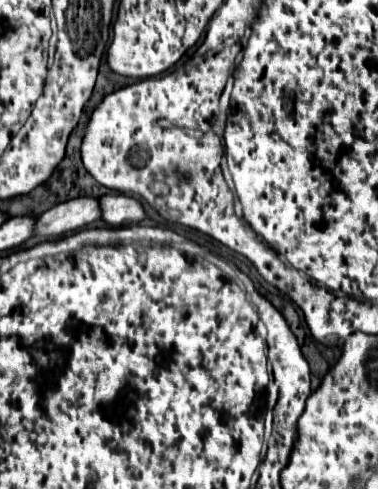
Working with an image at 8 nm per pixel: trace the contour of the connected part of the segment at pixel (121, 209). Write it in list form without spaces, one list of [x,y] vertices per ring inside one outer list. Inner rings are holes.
[[[104,195],[100,199],[102,219],[112,227],[126,227],[146,219],[142,203],[128,195]]]

